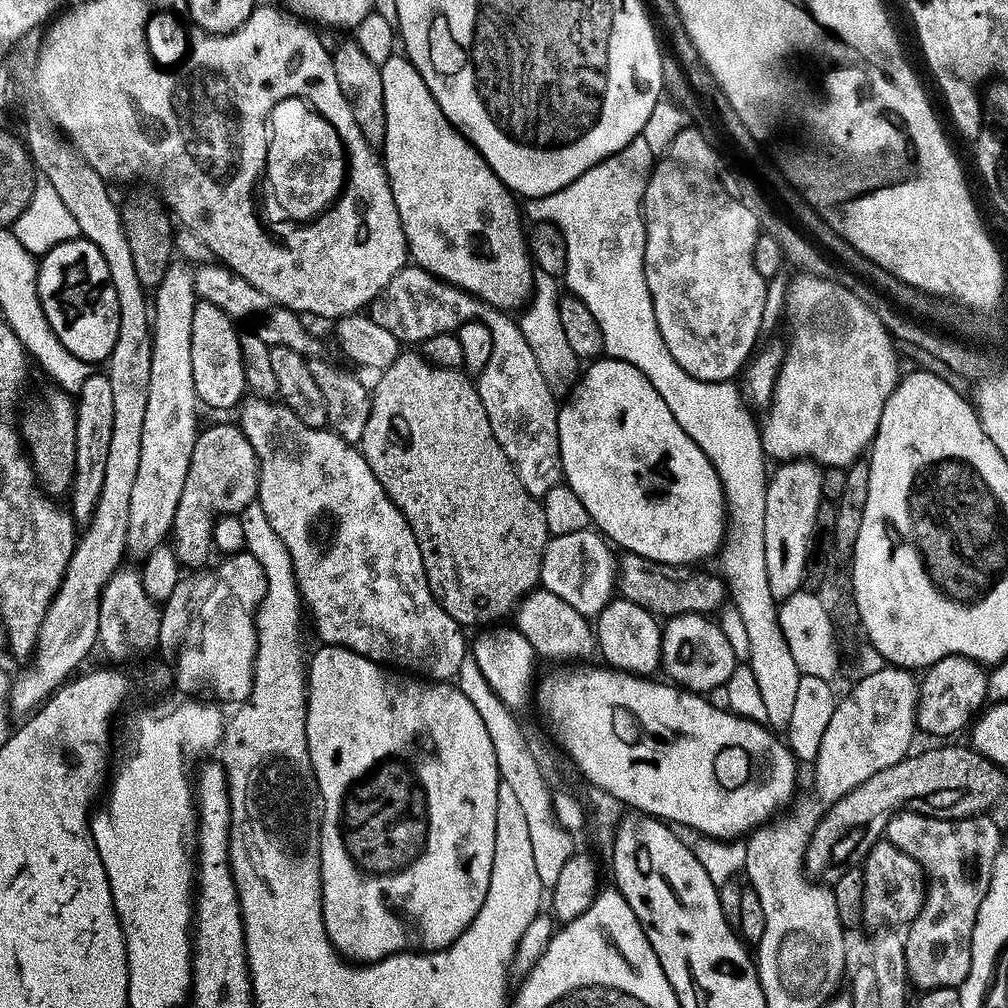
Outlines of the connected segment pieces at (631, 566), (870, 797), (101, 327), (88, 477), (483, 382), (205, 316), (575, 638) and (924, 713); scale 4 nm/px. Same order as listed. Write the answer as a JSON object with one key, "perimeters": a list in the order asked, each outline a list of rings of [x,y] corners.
{"perimeters":[[[[624,552],[618,560],[618,592],[623,599],[642,606],[657,618],[712,614],[725,607],[726,585],[719,575],[711,576],[700,570],[696,566],[663,564],[633,552]]],[[[954,742],[947,744],[950,745],[936,746],[918,754],[914,752],[905,756],[894,765],[880,770],[877,774],[872,774],[866,782],[860,783],[854,790],[848,791],[843,798],[829,805],[821,815],[819,823],[816,824],[815,832],[804,854],[805,875],[809,879],[821,879],[825,885],[832,885],[843,872],[843,866],[859,865],[863,861],[887,831],[889,818],[899,812],[916,812],[939,820],[962,820],[992,810],[988,808],[994,807],[1004,796],[1005,771],[996,764],[990,763],[976,749],[967,745],[956,746]]],[[[83,238],[54,246],[39,257],[36,285],[40,305],[58,342],[89,366],[107,361],[114,342],[118,342],[118,294],[114,294],[110,266],[106,266],[102,250]]],[[[91,373],[81,383],[76,396],[76,430],[75,430],[75,466],[73,482],[70,489],[73,521],[86,528],[96,512],[98,498],[101,497],[102,484],[105,482],[107,455],[110,452],[111,433],[114,428],[114,396],[105,373]]],[[[406,266],[372,299],[370,315],[401,342],[423,342],[443,332],[455,333],[463,321],[481,320],[490,330],[490,338],[494,338],[490,362],[486,362],[486,370],[482,370],[475,381],[482,406],[486,406],[486,418],[490,418],[490,430],[494,430],[498,446],[502,446],[506,458],[510,458],[522,486],[526,486],[530,495],[543,498],[554,485],[561,483],[564,467],[558,442],[557,393],[538,368],[519,323],[511,320],[507,311],[491,308],[424,268]]],[[[197,302],[194,306],[194,318],[190,330],[190,366],[192,367],[192,389],[196,391],[196,399],[208,408],[232,408],[245,399],[248,387],[246,370],[243,369],[242,348],[239,346],[241,333],[231,316],[213,304]]],[[[543,586],[528,593],[514,609],[514,627],[527,638],[537,657],[552,662],[584,662],[591,652],[597,651],[596,633],[589,617],[578,614],[570,602],[550,594]]],[[[947,656],[934,662],[919,677],[916,698],[916,726],[928,736],[956,738],[983,709],[988,697],[988,672],[976,660]]]]}

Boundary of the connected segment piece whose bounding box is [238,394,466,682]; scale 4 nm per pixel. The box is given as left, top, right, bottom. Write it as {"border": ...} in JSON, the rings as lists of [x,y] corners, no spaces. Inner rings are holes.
{"border":[[[253,394],[249,395],[239,405],[239,412],[238,423],[240,429],[246,434],[250,446],[254,446],[254,454],[258,458],[258,466],[260,467],[258,502],[262,506],[262,510],[265,511],[266,518],[269,519],[270,526],[273,527],[274,534],[278,534],[283,545],[286,546],[286,550],[289,551],[300,598],[309,609],[312,607],[312,616],[316,619],[316,632],[320,635],[319,643],[324,646],[345,648],[351,652],[357,652],[359,656],[365,656],[366,659],[373,660],[375,664],[381,666],[397,664],[400,667],[397,669],[407,670],[417,677],[427,678],[432,682],[448,682],[459,677],[460,667],[466,659],[465,629],[458,622],[454,622],[454,618],[450,618],[450,614],[446,614],[446,610],[442,610],[442,606],[437,604],[433,598],[430,586],[426,582],[426,574],[422,566],[422,554],[418,550],[414,530],[410,530],[406,518],[400,513],[398,506],[394,506],[394,502],[386,494],[386,490],[382,490],[382,482],[378,482],[378,478],[374,478],[374,470],[370,470],[370,466],[363,454],[360,453],[359,447],[354,444],[347,444],[337,432],[328,428],[311,428],[306,426],[306,422],[298,422],[296,415],[283,402],[277,402],[275,399],[264,399]],[[320,516],[333,516],[332,524],[336,529],[332,532],[332,545],[329,548],[319,548],[312,541],[312,531],[315,530]]]}

